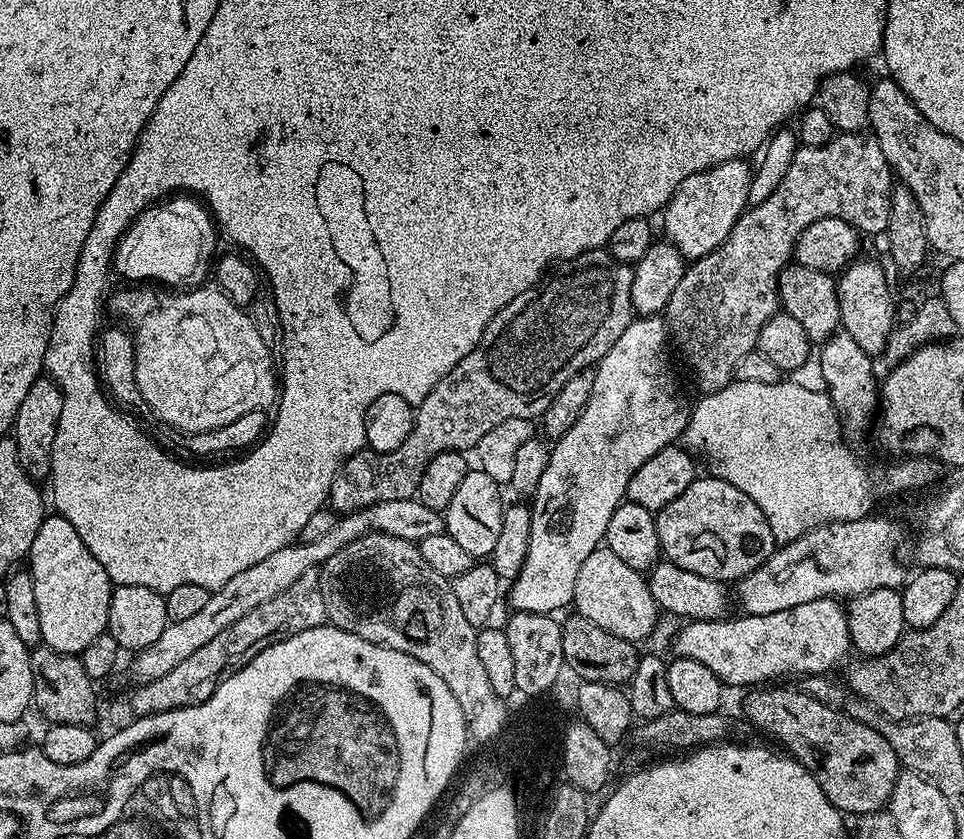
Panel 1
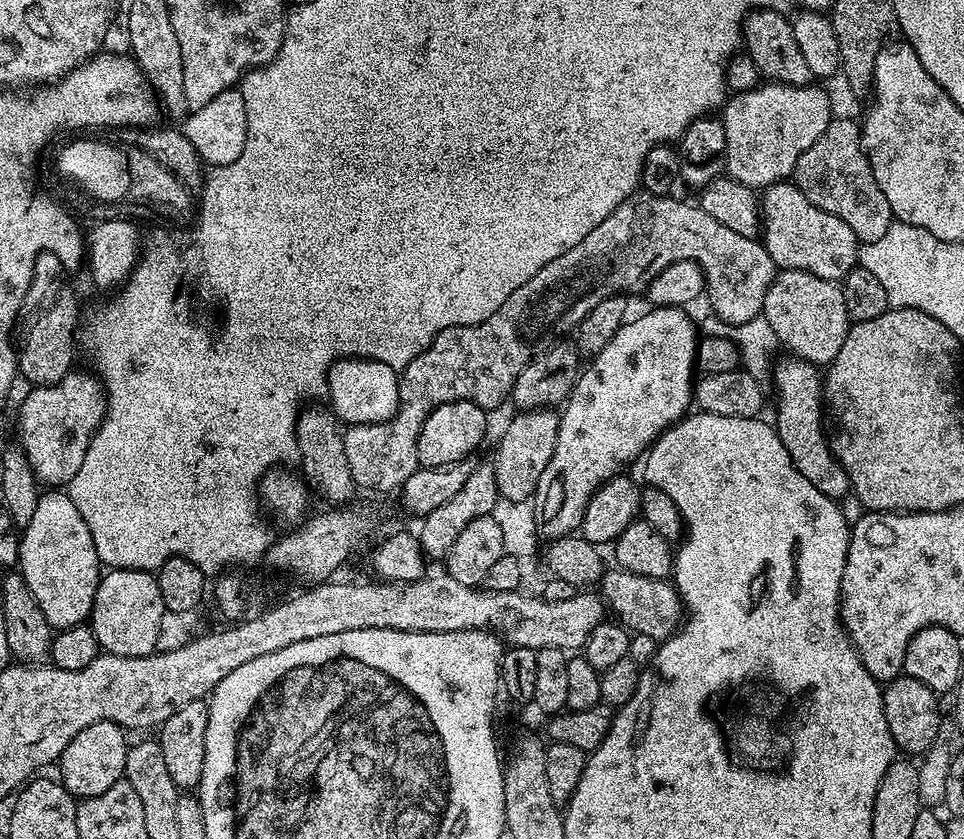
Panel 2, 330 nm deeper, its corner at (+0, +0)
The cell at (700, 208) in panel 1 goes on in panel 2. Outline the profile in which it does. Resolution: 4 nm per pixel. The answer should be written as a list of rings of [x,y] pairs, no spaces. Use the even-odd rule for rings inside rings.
[[[764,82],[749,92],[737,92],[727,97],[722,108],[722,119],[726,130],[724,172],[729,180],[736,180],[753,190],[763,190],[772,184],[787,181],[795,173],[798,158],[802,158],[802,154],[806,154],[806,150],[822,138],[834,119],[831,98],[816,87],[795,88],[789,84]]]

